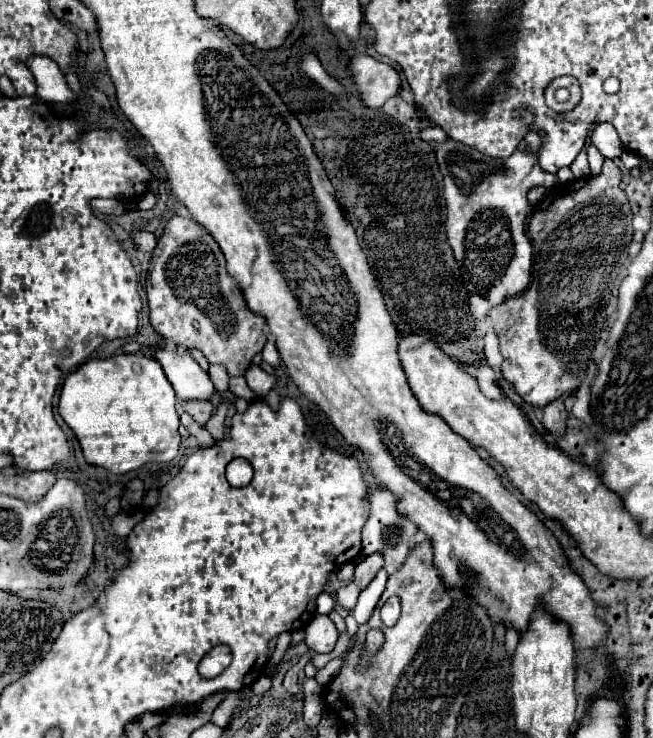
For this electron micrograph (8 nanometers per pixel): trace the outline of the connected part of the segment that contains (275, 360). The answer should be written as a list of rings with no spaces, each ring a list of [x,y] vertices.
[[[267,341],[267,345],[263,347],[263,361],[267,361],[269,365],[273,365],[275,369],[279,369],[281,361],[279,361],[279,351],[275,347],[273,341]]]

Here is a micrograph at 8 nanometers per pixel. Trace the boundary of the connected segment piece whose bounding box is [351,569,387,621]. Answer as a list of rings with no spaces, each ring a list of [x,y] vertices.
[[[381,569],[375,575],[375,579],[367,585],[367,589],[361,591],[359,601],[357,601],[355,609],[351,611],[355,621],[369,621],[369,617],[371,617],[371,613],[373,613],[379,597],[381,597],[381,593],[385,591],[385,583],[387,583],[387,573],[385,573],[385,569]]]

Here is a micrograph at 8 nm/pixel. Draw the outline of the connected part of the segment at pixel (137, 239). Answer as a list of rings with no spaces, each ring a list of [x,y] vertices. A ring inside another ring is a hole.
[[[141,231],[141,233],[137,233],[137,235],[133,237],[133,243],[135,243],[135,247],[137,247],[139,251],[153,251],[155,245],[157,245],[157,239],[155,239],[155,235],[149,233],[149,231]]]

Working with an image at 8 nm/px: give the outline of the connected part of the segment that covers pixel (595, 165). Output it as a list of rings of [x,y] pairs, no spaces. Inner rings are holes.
[[[593,124],[589,128],[588,137],[586,139],[586,144],[585,144],[591,176],[596,176],[601,172],[603,162],[604,162],[604,157],[599,153],[597,148],[591,145],[590,142],[591,134],[596,126],[597,125]]]

